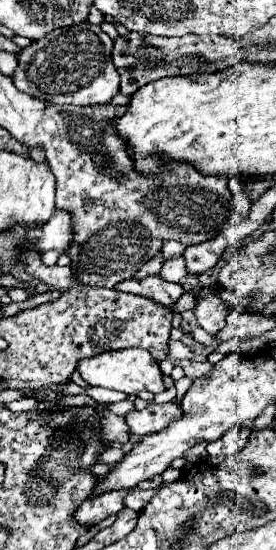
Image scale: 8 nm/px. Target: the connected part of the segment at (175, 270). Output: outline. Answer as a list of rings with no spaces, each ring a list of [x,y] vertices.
[[[175,258],[175,260],[165,262],[163,268],[159,270],[159,276],[167,282],[177,282],[179,284],[187,276],[187,272],[183,270],[183,258]]]

